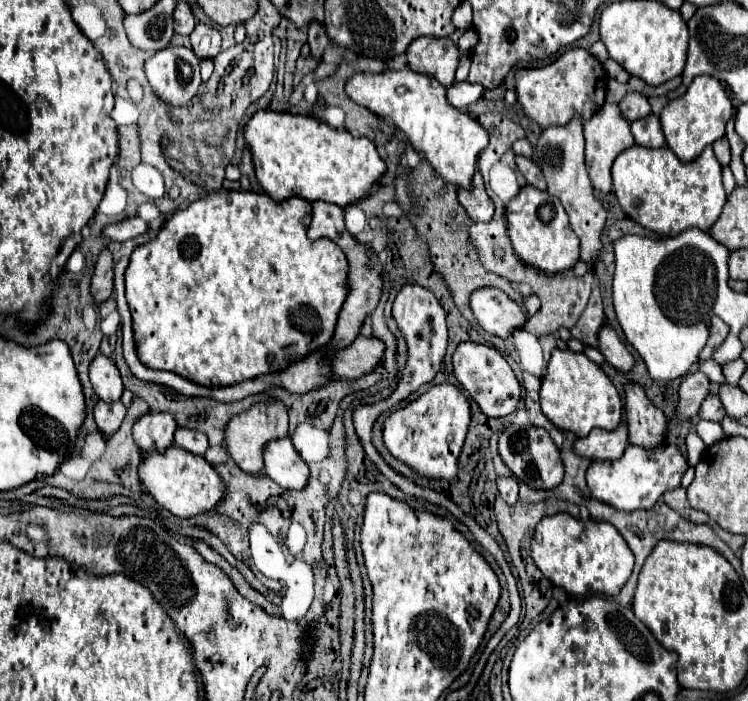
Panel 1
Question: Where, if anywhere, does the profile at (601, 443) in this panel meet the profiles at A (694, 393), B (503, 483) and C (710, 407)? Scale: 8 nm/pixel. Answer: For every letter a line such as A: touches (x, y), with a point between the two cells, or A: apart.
A: apart
B: apart
C: apart

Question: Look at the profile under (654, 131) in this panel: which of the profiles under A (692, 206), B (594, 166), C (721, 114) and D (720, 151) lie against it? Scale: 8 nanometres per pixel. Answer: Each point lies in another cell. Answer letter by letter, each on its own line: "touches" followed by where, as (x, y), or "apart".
A: touches (648, 146)
B: touches (632, 133)
C: touches (662, 130)
D: apart

